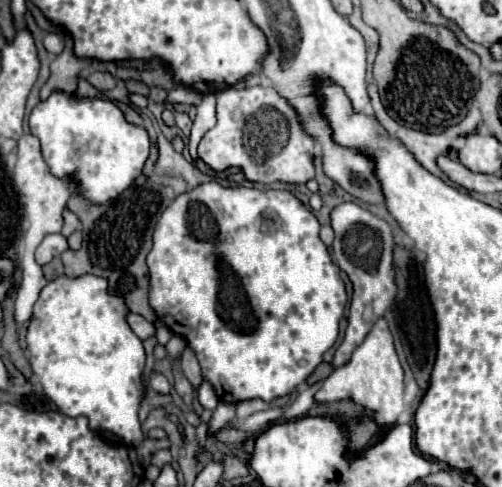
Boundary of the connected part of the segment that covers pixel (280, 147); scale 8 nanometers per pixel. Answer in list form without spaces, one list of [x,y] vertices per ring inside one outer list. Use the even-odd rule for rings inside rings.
[[[247,86],[243,90],[225,88],[215,94],[217,98],[217,124],[203,136],[199,142],[199,156],[205,164],[209,164],[213,170],[225,170],[229,166],[243,168],[247,180],[271,184],[275,180],[281,182],[293,182],[293,184],[305,184],[307,180],[315,178],[314,154],[321,152],[317,140],[311,140],[301,130],[299,114],[283,100],[275,88],[271,86]]]

